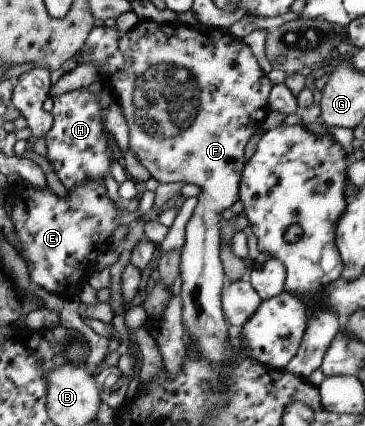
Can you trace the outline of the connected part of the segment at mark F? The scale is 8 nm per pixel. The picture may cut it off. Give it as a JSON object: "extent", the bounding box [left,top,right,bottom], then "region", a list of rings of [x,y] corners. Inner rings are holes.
{"extent":[77,20,272,362],"region":[[[140,20],[134,25],[133,29],[128,31],[119,31],[117,28],[108,28],[102,24],[96,23],[87,34],[81,49],[77,53],[77,62],[85,64],[95,64],[98,70],[104,73],[101,82],[107,85],[112,94],[112,99],[118,103],[125,123],[128,127],[128,150],[133,157],[147,169],[148,174],[154,177],[159,183],[180,182],[183,184],[193,184],[198,187],[197,203],[184,226],[184,242],[180,249],[180,273],[182,279],[180,298],[182,303],[181,315],[182,326],[184,327],[185,347],[197,350],[200,356],[205,356],[210,362],[226,362],[230,354],[228,345],[227,331],[229,325],[222,314],[220,302],[221,283],[223,283],[224,271],[220,262],[220,228],[224,222],[221,218],[221,212],[233,205],[238,199],[238,183],[245,165],[245,143],[247,139],[260,129],[261,122],[265,119],[269,109],[267,107],[268,93],[272,88],[269,79],[259,68],[255,57],[251,54],[249,47],[235,37],[228,28],[216,28],[205,25],[186,25],[175,21],[173,23],[159,23],[151,20]]]}

